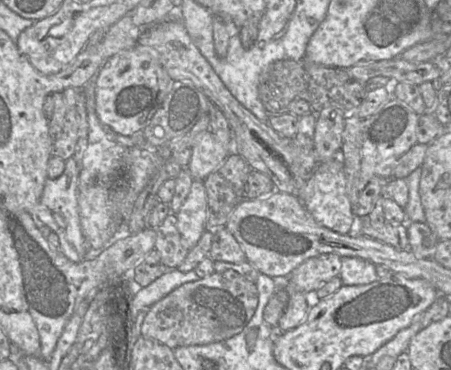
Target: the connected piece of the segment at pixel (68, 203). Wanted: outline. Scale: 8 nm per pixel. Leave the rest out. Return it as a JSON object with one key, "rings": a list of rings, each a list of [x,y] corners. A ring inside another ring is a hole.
{"rings":[[[73,157],[65,161],[63,173],[55,178],[47,178],[39,202],[34,206],[37,218],[48,226],[59,238],[59,247],[63,255],[73,263],[80,263],[93,253],[83,236],[77,203],[78,166]]]}

